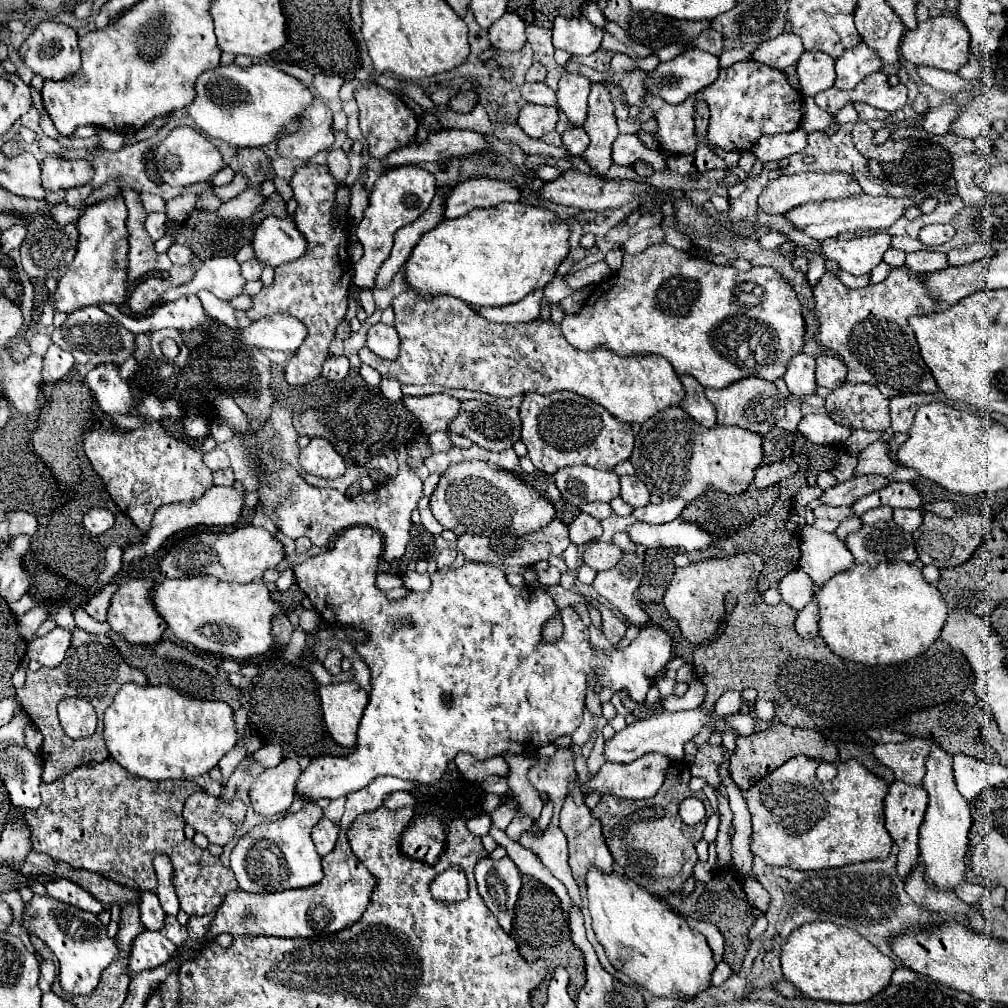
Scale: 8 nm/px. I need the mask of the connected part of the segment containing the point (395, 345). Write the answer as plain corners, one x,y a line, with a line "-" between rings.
381,322
371,326
367,332
367,348
381,358
395,360
395,356
399,354
399,336
395,328

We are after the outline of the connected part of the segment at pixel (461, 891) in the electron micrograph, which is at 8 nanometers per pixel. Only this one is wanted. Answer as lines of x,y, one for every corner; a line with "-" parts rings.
451,866
445,872
441,872
433,882
431,882
431,894
435,900
445,902
445,904
455,904
459,900
467,898
467,878
463,868

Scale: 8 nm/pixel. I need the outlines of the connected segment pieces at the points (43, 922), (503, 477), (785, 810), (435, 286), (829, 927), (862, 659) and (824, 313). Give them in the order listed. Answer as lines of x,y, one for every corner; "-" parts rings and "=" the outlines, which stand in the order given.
33,896
31,902
25,904
27,920
23,926
39,936
53,954
59,958
59,982
61,988
71,996
87,996
91,994
101,978
101,972
119,958
121,948
115,946
113,938
107,936
107,926
103,926
97,914
79,910
71,904
61,904
59,900
47,896
=
489,462
451,464
431,496
431,512
445,530
479,536
525,536
543,530
555,518
555,508
533,486
=
795,756
781,764
765,778
757,780
743,798
751,812
753,832
751,832
751,852
759,856
769,866
789,866
795,870
819,870
835,868
845,864
857,864
867,860
883,860
891,854
893,840
885,830
885,796
889,792
885,780
869,772
861,762
847,760
837,764
837,776
831,782
821,782
817,778
817,768
821,760
=
525,202
475,208
465,216
445,220
427,236
421,236
403,266
405,284
421,300
453,296
475,308
515,304
553,280
555,268
569,252
567,240
567,222
559,220
551,210
=
809,922
787,938
781,952
781,970
783,978
805,998
857,1004
873,998
889,984
895,964
855,930
841,928
833,922
=
881,562
879,566
853,564
843,572
837,572
819,592
815,592
819,606
819,636
827,642
829,650
845,660
865,666
905,662
923,654
937,638
947,620
947,606
943,594
929,584
921,570
907,562
=
893,268
893,272
883,282
869,284
857,290
847,288
835,274
825,272
813,288
813,296
815,316
821,324
817,340
825,348
843,356
849,370
847,380
851,384
873,384
887,398
939,390
927,364
921,360
915,334
907,324
909,316
937,312
941,308
927,296
927,288
923,288
919,272

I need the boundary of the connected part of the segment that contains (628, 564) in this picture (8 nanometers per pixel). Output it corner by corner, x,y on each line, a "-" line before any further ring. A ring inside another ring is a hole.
623,552
623,560
605,572
597,572
595,590
605,596
615,608
619,608
629,624
645,626
649,622
647,614
641,610
633,594
643,580
643,560
635,552

